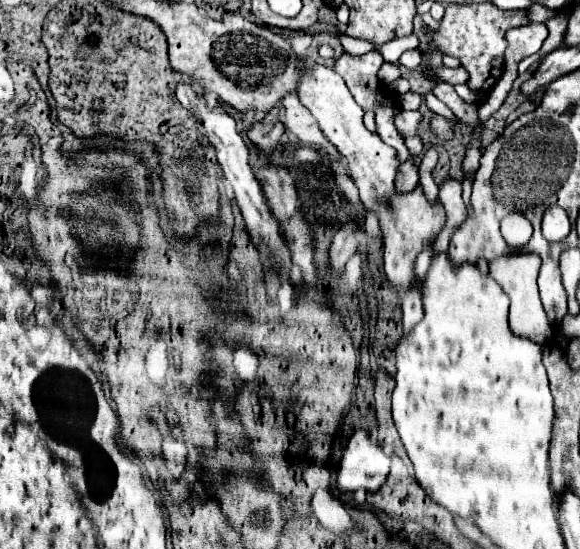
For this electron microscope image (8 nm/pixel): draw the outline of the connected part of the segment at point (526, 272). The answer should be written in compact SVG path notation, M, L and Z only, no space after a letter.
M520 253L520 255L506 255L506 259L494 259L490 261L490 277L508 293L510 297L510 327L516 331L516 335L526 339L536 339L536 343L544 345L554 337L554 329L548 323L540 297L538 297L538 269L540 269L540 257L532 253Z

